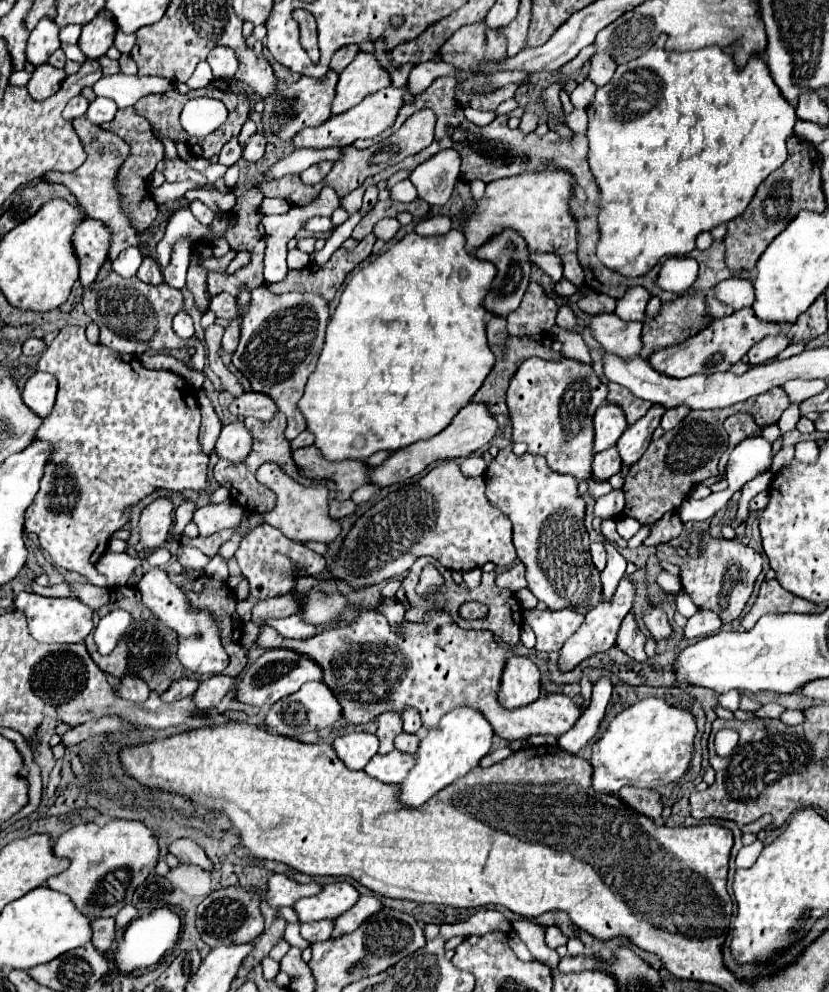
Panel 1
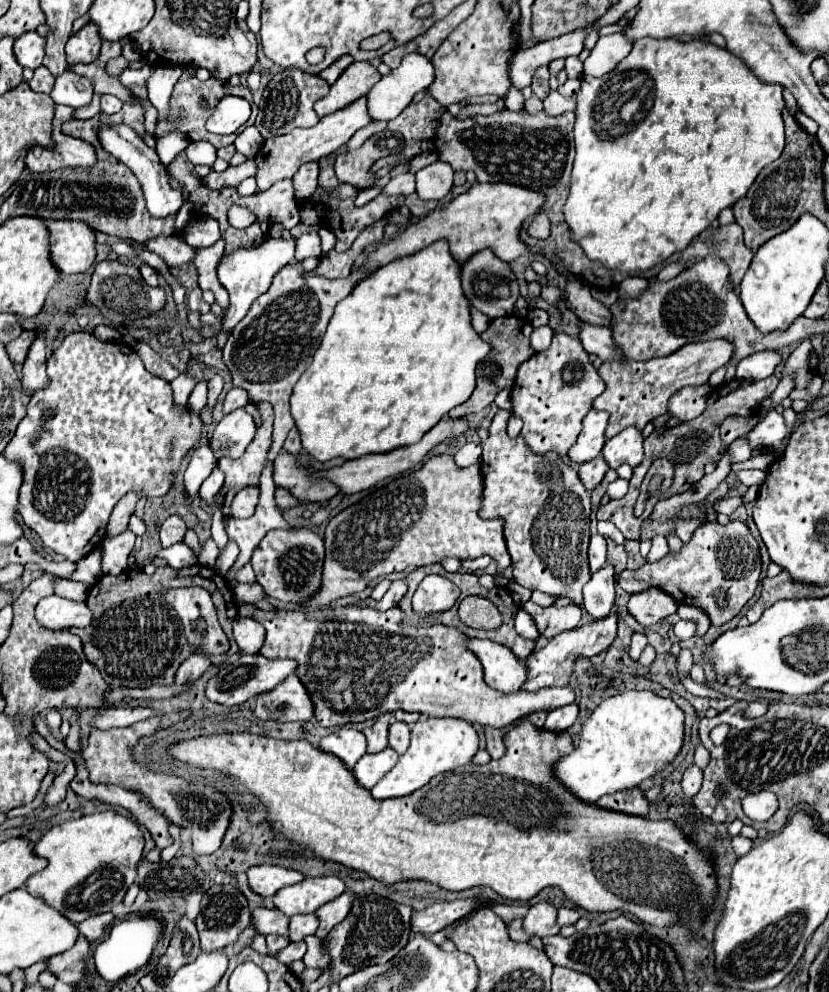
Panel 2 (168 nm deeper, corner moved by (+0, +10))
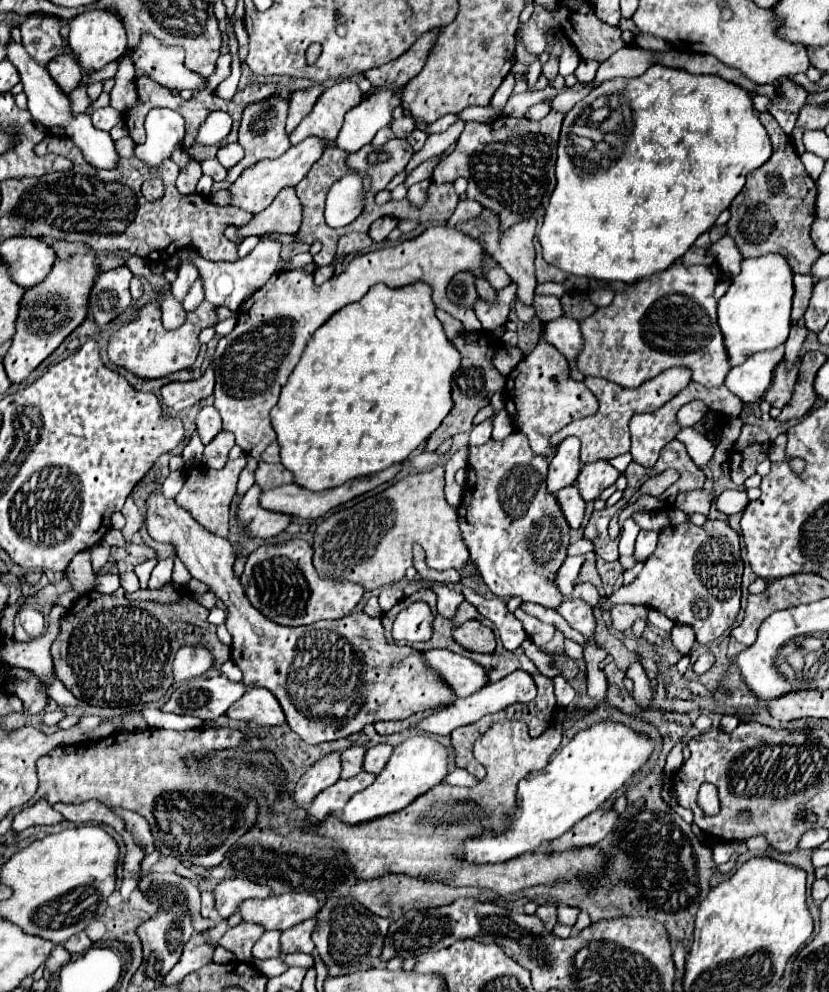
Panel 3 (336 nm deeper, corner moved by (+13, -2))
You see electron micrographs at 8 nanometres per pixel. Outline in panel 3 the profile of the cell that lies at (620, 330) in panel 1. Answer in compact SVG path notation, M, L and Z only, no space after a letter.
M535 295L535 301L533 301L533 309L537 311L537 317L545 323L545 321L553 321L553 319L559 319L559 317L565 317L563 313L563 305L557 297L553 295Z

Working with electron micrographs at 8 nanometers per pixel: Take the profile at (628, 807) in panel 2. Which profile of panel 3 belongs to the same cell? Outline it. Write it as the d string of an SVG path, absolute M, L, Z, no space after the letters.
M597 809L585 821L579 821L569 833L563 833L549 845L549 851L565 851L573 847L585 847L585 845L595 845L603 837L607 837L613 831L613 825L617 825L617 811L615 809Z

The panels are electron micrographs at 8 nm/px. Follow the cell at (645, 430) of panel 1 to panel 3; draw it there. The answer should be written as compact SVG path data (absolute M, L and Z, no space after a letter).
M601 459L595 463L583 465L577 483L579 483L579 493L585 501L595 501L603 489L613 485L621 473L609 463L609 459Z

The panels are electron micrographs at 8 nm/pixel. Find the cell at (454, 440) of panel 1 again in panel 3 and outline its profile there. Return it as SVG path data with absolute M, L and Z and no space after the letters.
M397 463L397 465L391 465L389 469L385 469L385 471L381 471L381 473L375 473L375 475L369 475L369 477L357 477L357 481L347 481L345 485L339 485L337 489L323 489L323 491L319 491L319 493L317 493L317 491L309 491L309 489L301 489L301 487L295 485L295 483L291 483L291 485L281 485L281 487L277 487L277 489L265 491L265 493L261 495L261 505L263 505L265 509L273 509L273 511L279 511L279 513L289 513L289 515L293 515L293 517L317 519L317 517L329 513L331 509L335 509L335 507L339 507L339 505L343 505L343 503L347 503L347 501L351 501L351 499L355 499L355 497L359 497L359 495L371 491L371 489L375 489L375 487L387 483L387 481L391 481L401 469L403 469L403 463Z

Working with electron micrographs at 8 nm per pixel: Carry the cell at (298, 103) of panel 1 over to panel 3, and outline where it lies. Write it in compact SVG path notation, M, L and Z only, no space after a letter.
M267 97L261 101L251 103L249 107L245 107L243 111L243 119L241 119L241 127L239 127L239 143L245 149L245 157L233 165L231 169L227 169L227 181L233 183L241 171L253 163L257 163L259 159L273 159L283 155L291 145L289 145L289 133L285 131L285 121L287 121L287 111L289 111L289 99L285 97Z

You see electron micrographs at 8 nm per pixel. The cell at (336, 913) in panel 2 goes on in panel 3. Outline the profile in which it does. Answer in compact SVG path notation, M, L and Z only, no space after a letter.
M305 919L303 923L297 923L293 929L283 931L281 937L281 951L283 953L311 953L315 949L311 941L311 933L315 929L315 919Z

